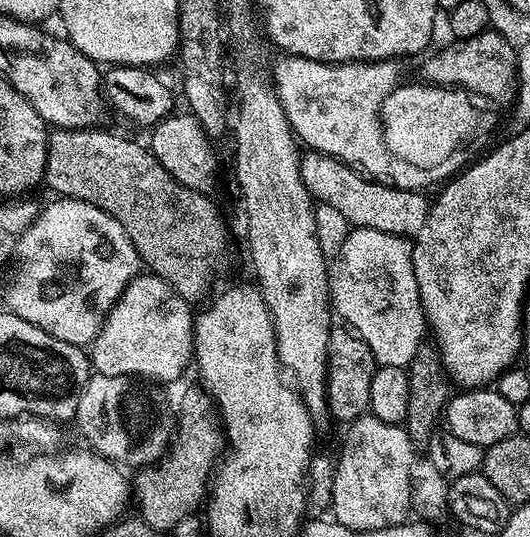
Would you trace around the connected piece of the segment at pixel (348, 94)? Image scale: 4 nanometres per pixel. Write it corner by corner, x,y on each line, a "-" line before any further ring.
285,54
281,56
281,59
274,64
273,70
271,66
271,77
273,80
273,86
277,90
279,100
283,104
283,112
287,116
287,120
291,124
293,133
297,135
298,139
302,143
305,142
310,147
310,151
318,154
329,154
332,158
337,158
341,162
346,162
354,168
360,168
362,173
368,175
368,177
374,180
388,180
390,183
395,180
399,180
403,177
403,171
401,166
392,158
390,153
385,154
386,147
378,139
378,125
375,124
375,114
381,110
383,104
383,96
387,92
391,92
395,88
395,64
392,60
386,60
384,62
316,62
310,58
300,58
294,54

